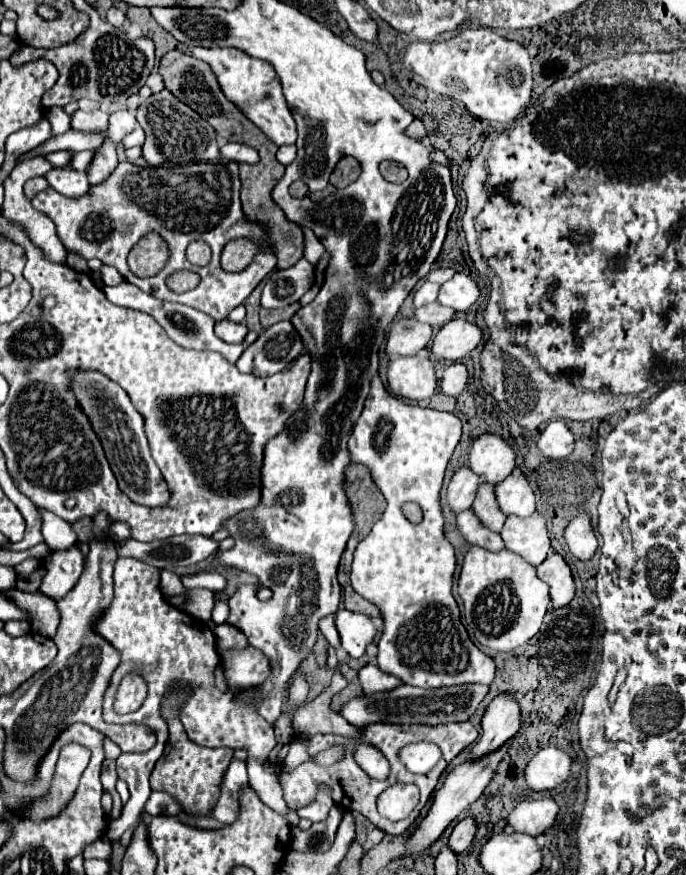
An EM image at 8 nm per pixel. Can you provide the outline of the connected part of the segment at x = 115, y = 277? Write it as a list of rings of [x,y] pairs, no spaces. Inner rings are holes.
[[[103,265],[101,267],[101,277],[103,277],[105,285],[119,285],[119,283],[123,283],[121,273],[115,267],[111,267],[111,265]]]

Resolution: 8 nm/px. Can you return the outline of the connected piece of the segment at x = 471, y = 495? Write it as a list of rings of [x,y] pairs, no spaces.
[[[463,465],[455,471],[455,475],[451,477],[449,485],[447,485],[447,501],[449,501],[449,507],[459,513],[459,511],[465,511],[471,507],[473,499],[475,499],[475,493],[477,493],[477,487],[481,483],[481,477],[477,473],[471,471],[471,467]]]

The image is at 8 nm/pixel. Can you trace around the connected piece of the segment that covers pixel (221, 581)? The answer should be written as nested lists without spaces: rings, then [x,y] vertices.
[[[202,572],[194,575],[186,574],[181,575],[180,579],[187,589],[202,587],[211,591],[220,591],[227,585],[225,578],[217,572]]]

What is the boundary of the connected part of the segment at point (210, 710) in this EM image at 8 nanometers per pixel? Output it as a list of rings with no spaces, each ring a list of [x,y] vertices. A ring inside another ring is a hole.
[[[119,557],[115,563],[113,579],[115,579],[115,599],[113,599],[111,607],[105,611],[105,615],[101,617],[101,621],[97,623],[97,629],[105,639],[109,639],[109,643],[113,643],[113,647],[117,647],[121,651],[121,665],[113,671],[111,683],[105,689],[103,719],[107,723],[125,723],[125,721],[145,723],[155,729],[157,743],[147,753],[121,753],[117,757],[117,773],[121,779],[127,781],[131,799],[123,805],[123,813],[121,813],[119,821],[111,821],[107,825],[105,835],[113,841],[121,839],[125,835],[125,831],[135,829],[139,823],[145,799],[149,799],[149,795],[151,795],[149,775],[151,775],[157,759],[163,755],[167,735],[169,735],[167,723],[159,715],[159,703],[161,703],[161,697],[163,697],[167,685],[173,679],[183,679],[193,685],[191,697],[187,699],[187,703],[181,711],[181,721],[183,721],[187,737],[193,743],[205,745],[205,747],[247,749],[247,753],[251,755],[251,761],[247,761],[249,769],[251,769],[249,785],[255,789],[259,799],[269,809],[273,809],[275,813],[281,813],[289,821],[291,827],[297,827],[299,815],[297,815],[297,811],[287,807],[279,779],[273,773],[267,773],[263,769],[263,761],[269,757],[269,751],[275,747],[277,741],[273,735],[273,727],[257,713],[259,701],[255,701],[255,697],[251,697],[251,691],[257,693],[259,689],[229,685],[229,681],[225,679],[221,657],[217,655],[217,643],[215,643],[213,631],[205,623],[195,619],[193,615],[169,605],[167,599],[163,599],[163,595],[157,587],[157,581],[159,581],[157,567],[149,567],[147,563],[139,563],[137,559],[131,559],[131,557]],[[125,671],[139,671],[147,679],[149,693],[147,693],[147,699],[141,709],[137,709],[135,713],[129,713],[129,715],[117,715],[111,707],[113,691],[117,689],[117,681],[121,681],[121,675],[125,675]]]

